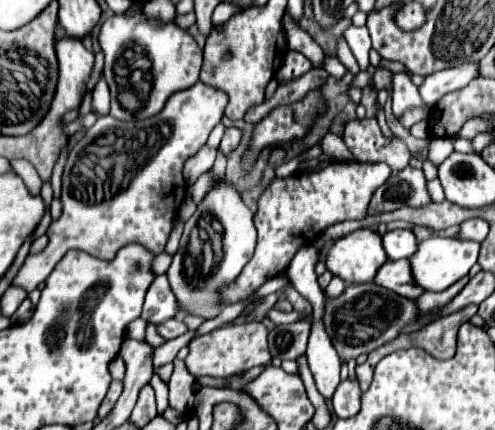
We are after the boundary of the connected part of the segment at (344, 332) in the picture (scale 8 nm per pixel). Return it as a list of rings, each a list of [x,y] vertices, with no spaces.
[[[367,282],[349,284],[339,298],[327,300],[323,322],[327,334],[333,340],[333,346],[339,352],[339,358],[353,360],[359,354],[369,354],[385,342],[393,340],[401,332],[401,328],[413,320],[413,316],[417,316],[413,300],[399,298],[399,294],[393,294],[381,286]]]

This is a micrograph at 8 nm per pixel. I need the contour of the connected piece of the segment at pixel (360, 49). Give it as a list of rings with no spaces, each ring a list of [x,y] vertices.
[[[349,26],[345,32],[343,32],[345,40],[349,42],[349,48],[353,50],[353,56],[357,58],[361,70],[367,70],[369,66],[369,52],[371,52],[371,38],[369,38],[369,32],[367,28],[357,28],[357,26]]]

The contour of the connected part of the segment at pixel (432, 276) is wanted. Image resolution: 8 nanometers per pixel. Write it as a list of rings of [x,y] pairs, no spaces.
[[[431,236],[423,242],[419,242],[417,252],[413,258],[409,258],[413,280],[427,292],[441,292],[447,290],[451,284],[461,280],[469,274],[471,266],[477,262],[479,256],[479,244],[473,240],[455,240],[455,238],[439,238]]]

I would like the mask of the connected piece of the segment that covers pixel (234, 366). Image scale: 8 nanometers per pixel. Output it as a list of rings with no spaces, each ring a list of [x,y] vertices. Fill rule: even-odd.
[[[243,322],[233,326],[227,324],[201,338],[191,340],[185,366],[195,378],[201,378],[201,376],[227,378],[243,370],[251,370],[253,366],[265,366],[269,360],[271,360],[271,354],[267,348],[267,326],[263,322]]]

